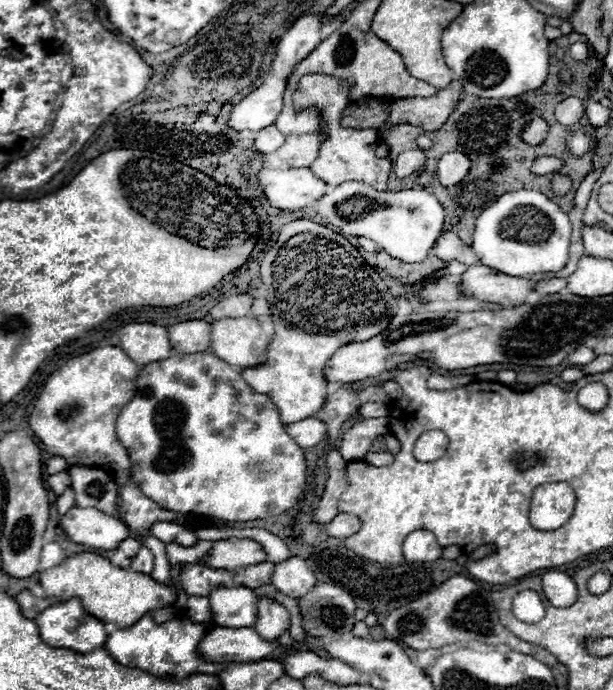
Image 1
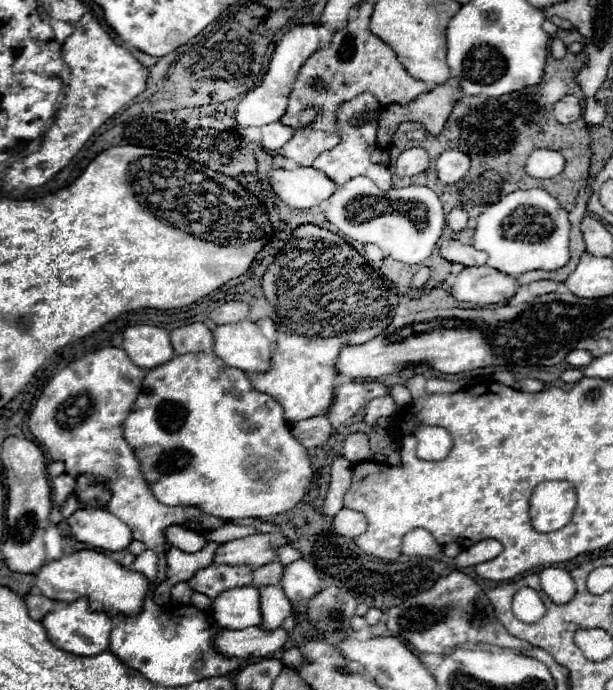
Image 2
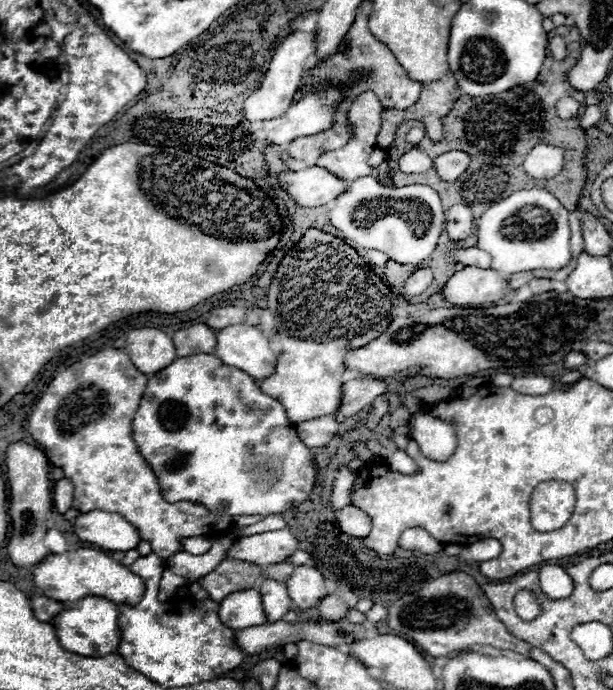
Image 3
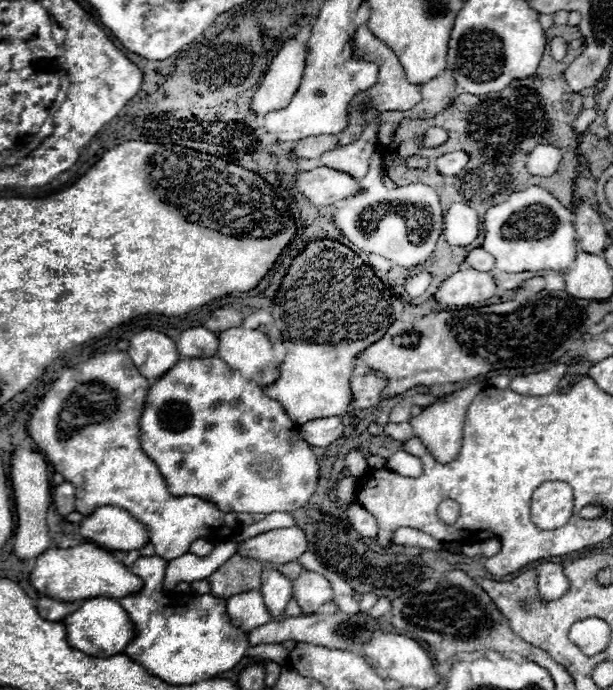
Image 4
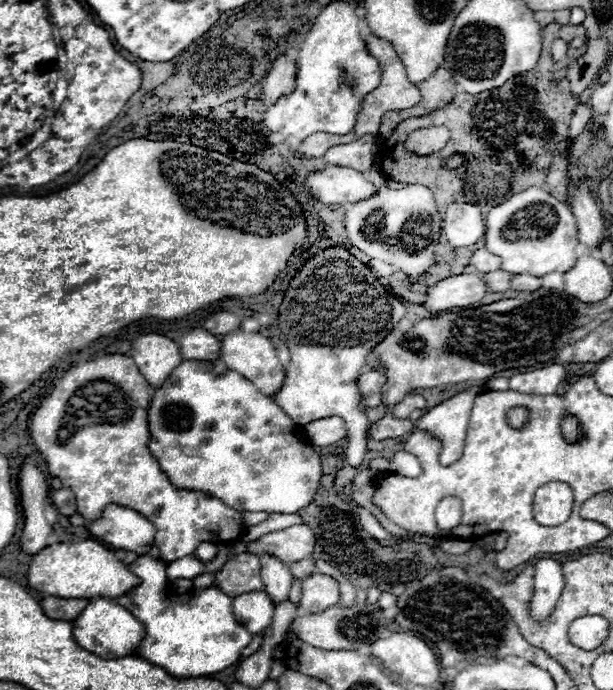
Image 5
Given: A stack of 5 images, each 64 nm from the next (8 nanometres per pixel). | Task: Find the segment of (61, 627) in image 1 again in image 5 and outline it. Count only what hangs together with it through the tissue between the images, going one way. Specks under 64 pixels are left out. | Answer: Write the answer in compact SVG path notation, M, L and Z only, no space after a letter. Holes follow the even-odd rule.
M106 598L92 602L82 616L74 620L74 638L78 640L80 646L86 650L98 654L100 658L126 658L126 656L136 656L140 642L144 640L144 624L140 624L126 608L122 608L116 602L110 602Z

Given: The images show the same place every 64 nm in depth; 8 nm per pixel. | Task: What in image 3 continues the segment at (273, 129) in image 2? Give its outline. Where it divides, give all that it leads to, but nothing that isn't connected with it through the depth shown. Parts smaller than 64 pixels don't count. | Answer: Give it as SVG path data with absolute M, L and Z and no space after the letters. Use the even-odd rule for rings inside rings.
M326 86L324 90L318 90L318 92L306 90L306 94L298 102L292 102L292 106L282 116L266 120L264 122L264 132L266 132L266 136L272 144L280 144L280 146L292 142L298 136L312 136L312 134L324 132L334 124L336 108L340 106L340 102L344 98L346 98L346 92L338 86Z

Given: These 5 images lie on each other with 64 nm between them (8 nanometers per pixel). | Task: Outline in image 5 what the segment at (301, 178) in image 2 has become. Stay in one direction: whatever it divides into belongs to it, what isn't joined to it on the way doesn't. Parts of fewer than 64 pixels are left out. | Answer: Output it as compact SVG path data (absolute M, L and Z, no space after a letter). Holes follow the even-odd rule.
M332 166L324 172L314 172L304 184L310 194L324 204L354 204L372 198L378 192L368 180L368 172L356 172L346 166Z

